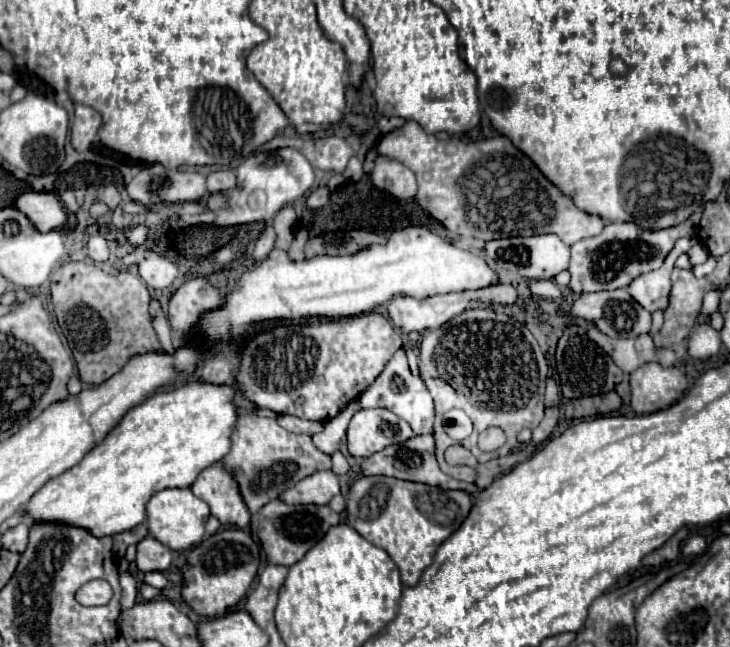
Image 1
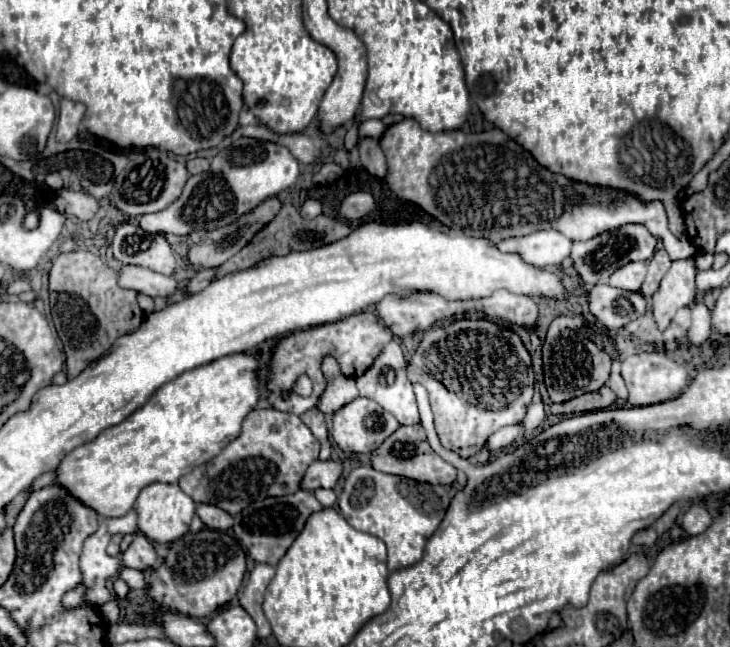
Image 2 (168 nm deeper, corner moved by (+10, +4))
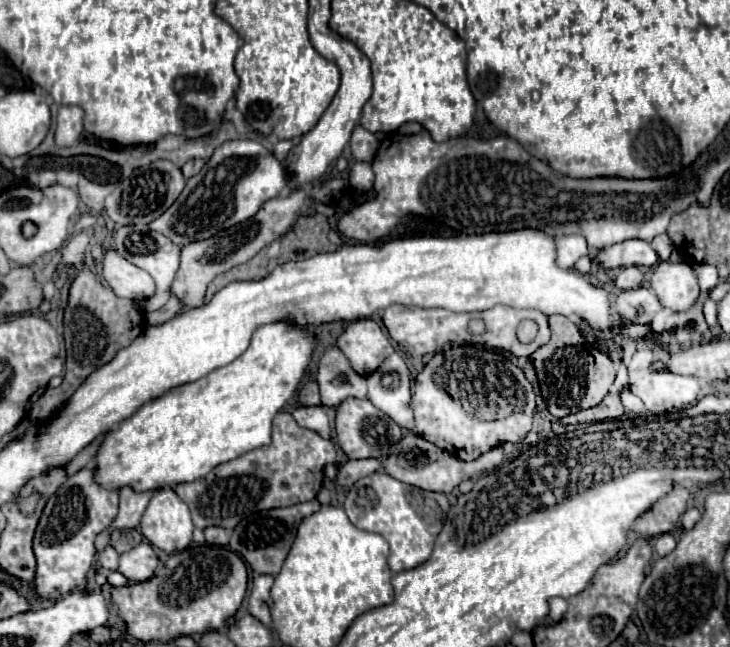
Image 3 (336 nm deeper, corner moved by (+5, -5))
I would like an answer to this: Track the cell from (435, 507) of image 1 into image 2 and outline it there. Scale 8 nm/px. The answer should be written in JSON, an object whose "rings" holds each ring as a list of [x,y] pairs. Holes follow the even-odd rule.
{"rings":[[[359,466],[345,478],[337,504],[353,528],[373,534],[387,544],[387,568],[399,570],[421,560],[429,536],[445,516],[449,494],[443,486],[419,484],[415,480],[377,472],[373,466]]]}

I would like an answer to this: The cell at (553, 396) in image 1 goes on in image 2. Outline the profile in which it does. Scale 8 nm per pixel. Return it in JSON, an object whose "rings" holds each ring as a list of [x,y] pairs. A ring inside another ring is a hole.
{"rings":[[[542,401],[532,404],[526,414],[523,421],[525,433],[530,435],[534,432],[539,425],[545,420],[546,414],[544,410],[544,404]]]}

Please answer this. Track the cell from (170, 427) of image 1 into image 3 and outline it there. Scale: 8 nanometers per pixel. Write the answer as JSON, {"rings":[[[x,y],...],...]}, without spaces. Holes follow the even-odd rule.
{"rings":[[[270,323],[260,327],[254,333],[250,347],[234,359],[234,363],[214,369],[210,375],[188,383],[186,387],[178,387],[178,391],[170,391],[170,395],[162,395],[162,399],[154,399],[154,403],[146,403],[146,407],[140,407],[130,419],[112,429],[94,455],[94,481],[110,491],[130,487],[136,493],[176,487],[180,483],[192,483],[206,477],[220,463],[268,445],[272,419],[294,395],[310,365],[312,349],[314,335],[306,333],[302,327],[294,327],[290,323]]]}

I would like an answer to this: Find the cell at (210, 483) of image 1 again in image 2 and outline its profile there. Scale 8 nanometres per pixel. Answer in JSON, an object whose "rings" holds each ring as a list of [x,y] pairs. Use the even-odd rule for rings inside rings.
{"rings":[[[199,504],[197,514],[203,520],[203,524],[211,530],[229,530],[233,526],[233,518],[225,510],[211,504]]]}

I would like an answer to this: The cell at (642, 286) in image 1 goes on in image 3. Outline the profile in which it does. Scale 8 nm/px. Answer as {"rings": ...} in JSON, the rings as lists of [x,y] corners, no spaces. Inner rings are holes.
{"rings":[[[626,267],[626,269],[620,269],[614,285],[618,289],[638,289],[640,285],[644,283],[644,273],[638,269],[638,267]]]}

